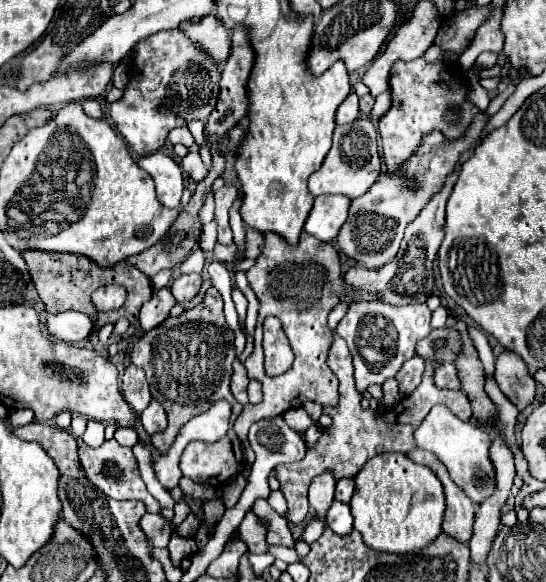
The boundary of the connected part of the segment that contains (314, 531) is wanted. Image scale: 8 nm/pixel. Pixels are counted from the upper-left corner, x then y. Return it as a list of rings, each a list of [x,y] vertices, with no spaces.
[[[314,518],[314,520],[306,526],[306,530],[304,530],[304,534],[302,534],[302,540],[304,540],[306,544],[312,544],[312,542],[316,542],[316,540],[320,538],[322,530],[324,530],[324,522],[318,520],[318,518]]]

